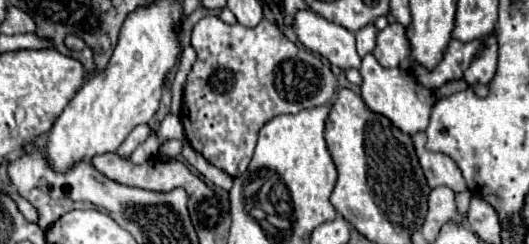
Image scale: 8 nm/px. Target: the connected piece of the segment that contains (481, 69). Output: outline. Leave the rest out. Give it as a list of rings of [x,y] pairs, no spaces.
[[[490,35],[490,37],[486,37],[484,43],[486,43],[486,49],[472,61],[470,69],[464,73],[464,79],[470,85],[476,85],[476,83],[488,85],[496,75],[496,57],[498,57],[496,39]]]

